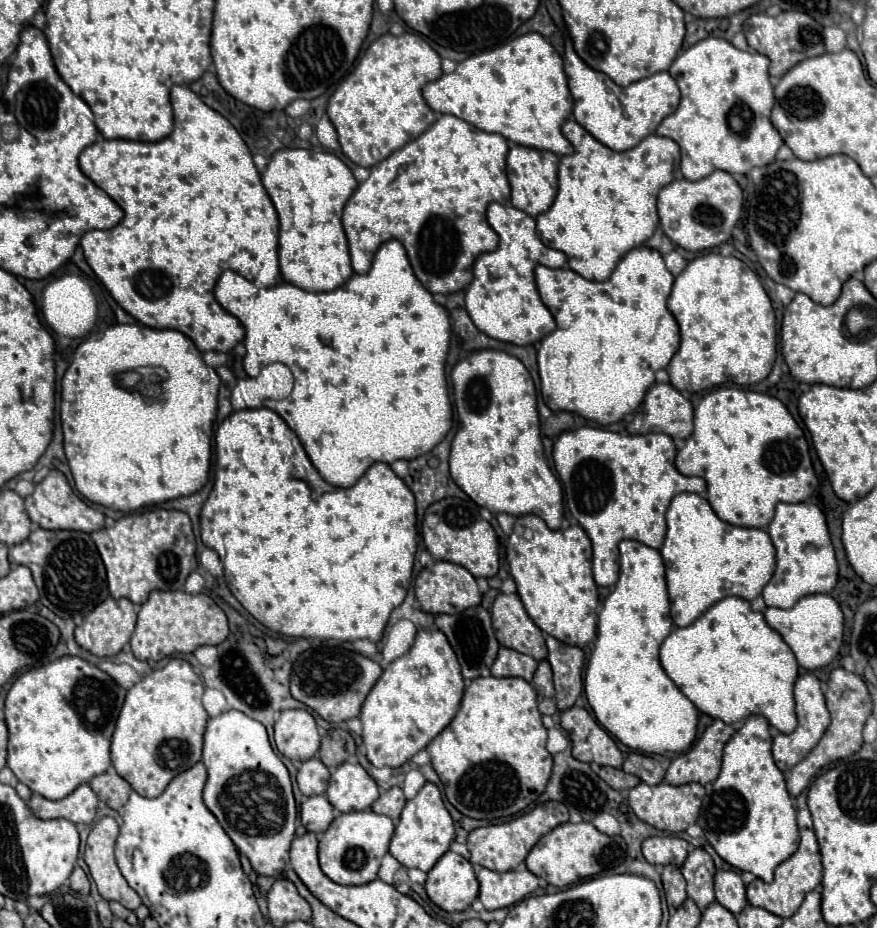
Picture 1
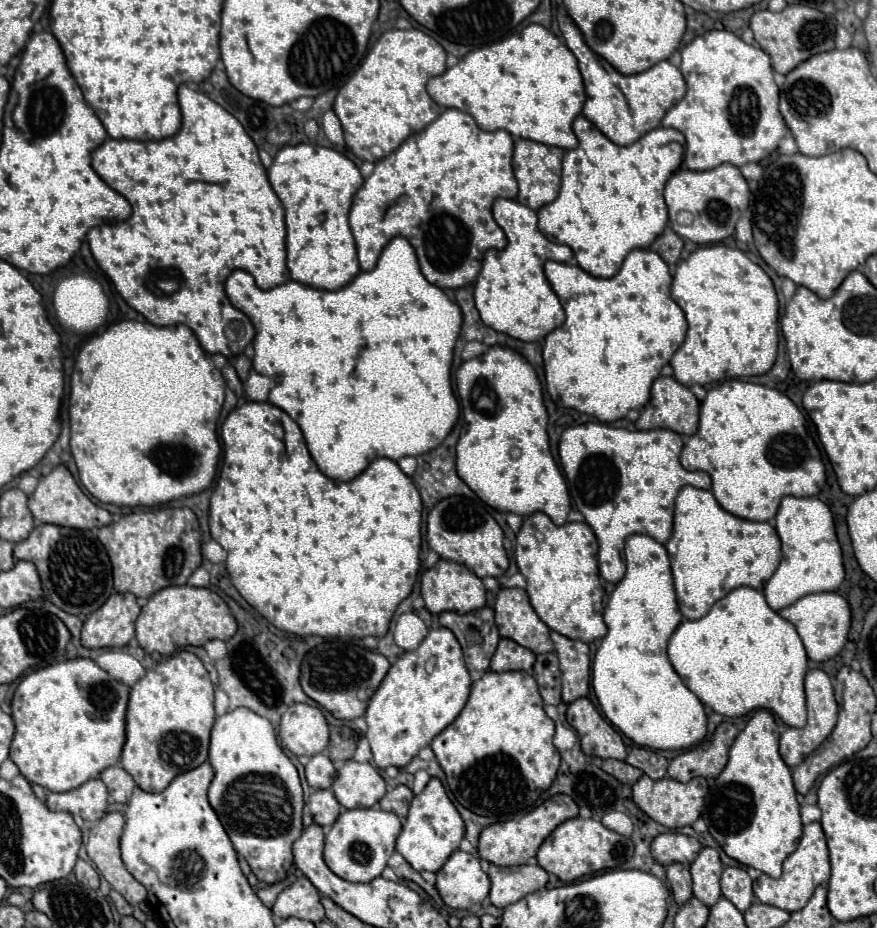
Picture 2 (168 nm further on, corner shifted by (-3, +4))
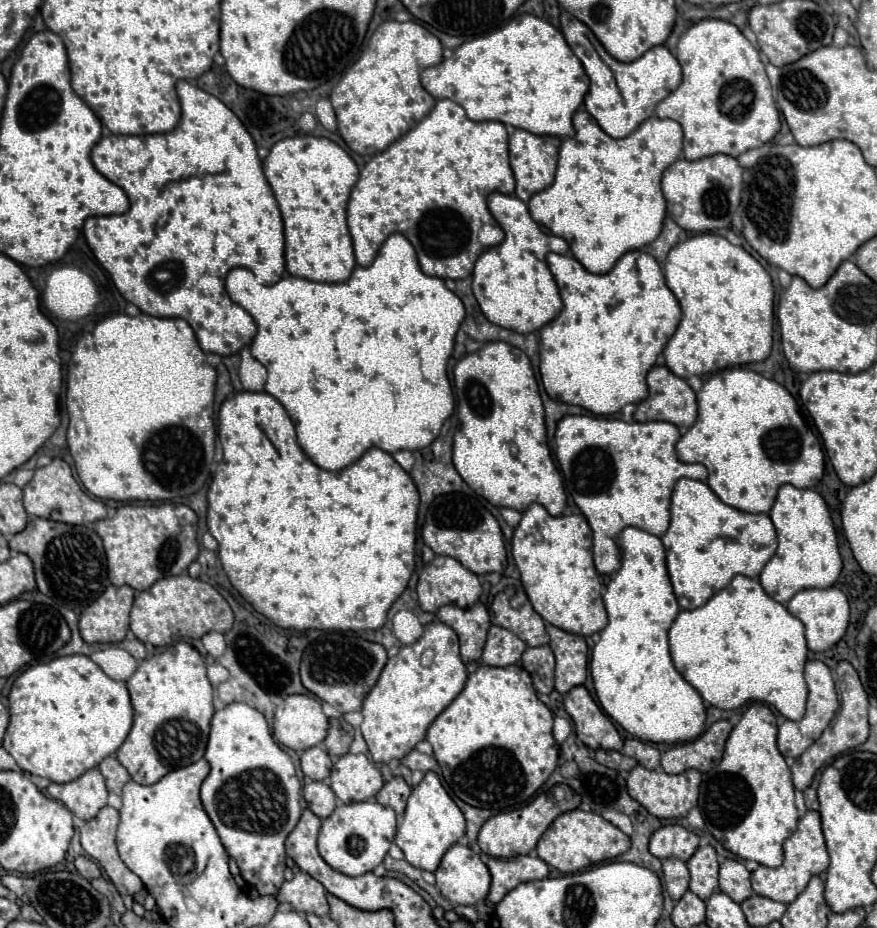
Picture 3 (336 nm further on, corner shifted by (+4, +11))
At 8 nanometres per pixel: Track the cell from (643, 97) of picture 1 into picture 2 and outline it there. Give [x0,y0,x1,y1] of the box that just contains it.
[556,5,686,145]

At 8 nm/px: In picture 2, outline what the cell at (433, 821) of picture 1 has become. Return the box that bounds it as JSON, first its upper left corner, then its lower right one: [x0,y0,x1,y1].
[396,779,464,871]

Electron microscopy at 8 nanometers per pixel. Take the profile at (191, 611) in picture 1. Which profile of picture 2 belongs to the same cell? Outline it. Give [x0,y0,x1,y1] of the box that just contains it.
[136,587,236,655]

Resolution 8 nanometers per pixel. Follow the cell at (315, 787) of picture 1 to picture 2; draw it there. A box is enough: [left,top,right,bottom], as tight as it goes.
[306,753,336,789]

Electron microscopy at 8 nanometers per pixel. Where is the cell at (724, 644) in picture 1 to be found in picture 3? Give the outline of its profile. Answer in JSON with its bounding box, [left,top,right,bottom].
[669,576,807,720]

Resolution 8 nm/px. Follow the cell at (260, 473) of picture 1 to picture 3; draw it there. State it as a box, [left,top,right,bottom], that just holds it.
[207,392,419,630]

